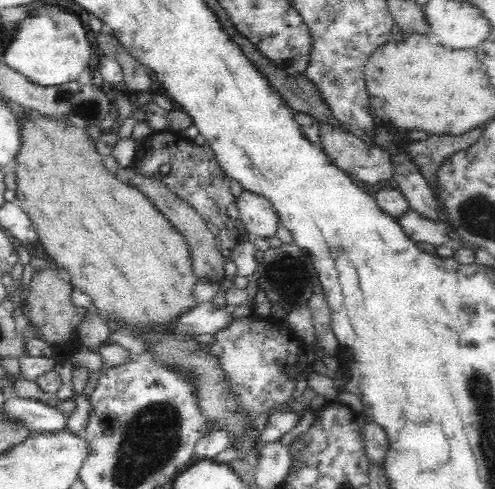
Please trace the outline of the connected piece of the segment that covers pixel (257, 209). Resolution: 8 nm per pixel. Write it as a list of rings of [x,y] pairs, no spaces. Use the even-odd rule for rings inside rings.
[[[244,189],[235,201],[239,219],[249,234],[264,239],[276,235],[279,217],[267,198]]]

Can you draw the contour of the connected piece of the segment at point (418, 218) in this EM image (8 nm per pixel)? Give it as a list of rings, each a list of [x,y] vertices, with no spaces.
[[[414,210],[404,214],[404,218],[398,222],[413,241],[428,242],[437,247],[450,240],[451,232],[444,222],[434,221]]]

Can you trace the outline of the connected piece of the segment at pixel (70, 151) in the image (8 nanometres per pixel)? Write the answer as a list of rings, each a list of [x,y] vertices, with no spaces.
[[[34,116],[28,120],[28,124],[23,124],[24,140],[22,140],[22,150],[18,154],[18,172],[16,172],[17,179],[17,191],[16,197],[22,207],[22,211],[29,217],[31,224],[34,226],[36,231],[36,238],[41,242],[46,252],[54,260],[54,264],[59,265],[67,270],[70,274],[71,286],[80,290],[80,292],[86,294],[90,300],[92,300],[92,306],[96,308],[96,314],[106,322],[110,330],[117,330],[121,332],[127,332],[140,340],[146,350],[144,353],[148,353],[150,361],[154,365],[158,365],[160,369],[172,371],[176,375],[180,375],[182,379],[186,379],[192,387],[192,395],[194,395],[194,401],[196,401],[196,407],[202,415],[205,428],[209,432],[225,432],[228,437],[228,446],[232,445],[232,448],[243,456],[242,460],[248,460],[250,463],[255,464],[255,470],[257,471],[257,462],[261,452],[269,445],[268,442],[261,441],[261,434],[264,430],[258,430],[254,428],[255,415],[251,410],[245,410],[241,398],[231,388],[231,380],[229,374],[224,370],[222,366],[221,358],[213,352],[211,345],[208,343],[198,342],[196,335],[191,332],[181,332],[177,326],[181,321],[181,318],[196,305],[199,304],[196,298],[196,286],[198,286],[199,279],[193,273],[193,264],[191,261],[191,252],[184,235],[181,235],[176,229],[172,227],[172,224],[150,203],[150,199],[141,194],[136,188],[124,185],[116,179],[116,176],[108,171],[101,162],[101,156],[96,151],[95,144],[93,142],[93,133],[79,124],[66,123],[66,121],[50,121],[44,117]]]

